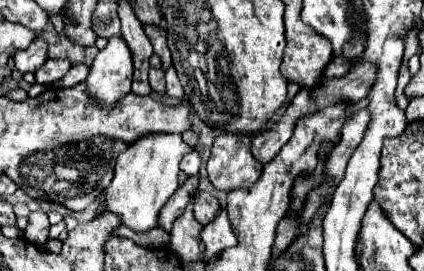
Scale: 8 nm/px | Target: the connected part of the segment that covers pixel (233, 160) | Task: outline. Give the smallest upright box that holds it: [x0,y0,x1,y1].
[206,133,262,191]

